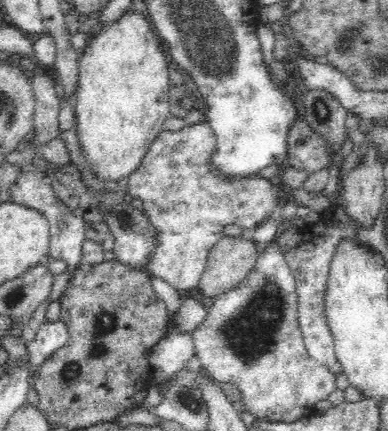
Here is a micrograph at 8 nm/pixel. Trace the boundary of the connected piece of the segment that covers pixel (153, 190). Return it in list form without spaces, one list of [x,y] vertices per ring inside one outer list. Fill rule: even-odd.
[[[202,122],[196,123],[196,125],[189,125],[180,128],[178,131],[164,131],[162,130],[156,139],[151,143],[148,153],[146,153],[144,159],[142,159],[143,163],[141,167],[138,167],[138,170],[134,174],[130,174],[127,178],[127,188],[129,189],[129,194],[133,198],[139,198],[142,200],[144,212],[149,216],[150,221],[154,224],[154,228],[156,228],[156,239],[158,239],[158,243],[156,243],[156,249],[154,249],[154,253],[150,255],[150,263],[148,263],[148,271],[151,276],[160,277],[160,279],[164,279],[166,283],[169,283],[174,289],[191,289],[193,293],[195,293],[199,281],[201,279],[202,272],[207,266],[207,255],[210,253],[210,250],[222,239],[223,233],[222,229],[226,227],[226,225],[236,225],[236,227],[240,227],[240,229],[252,229],[260,226],[262,221],[266,221],[272,217],[272,215],[277,216],[277,212],[281,204],[283,203],[284,198],[284,190],[278,185],[277,181],[268,180],[266,178],[262,178],[258,175],[256,176],[236,176],[232,179],[224,179],[222,178],[222,172],[218,172],[218,169],[214,168],[214,165],[211,164],[211,160],[213,159],[214,151],[216,151],[217,147],[217,137],[213,132],[212,126],[210,126],[210,122]]]

